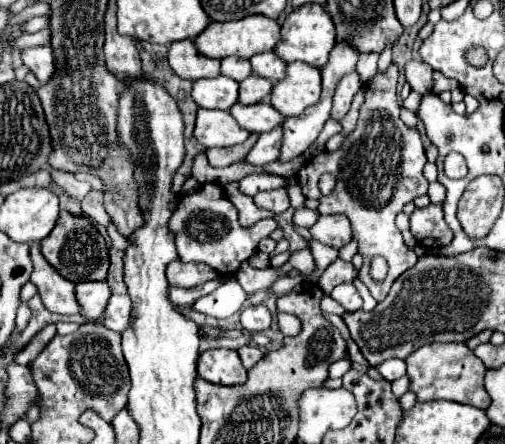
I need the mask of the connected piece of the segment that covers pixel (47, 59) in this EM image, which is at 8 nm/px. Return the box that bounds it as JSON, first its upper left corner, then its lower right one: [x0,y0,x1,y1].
[22,45,54,83]

